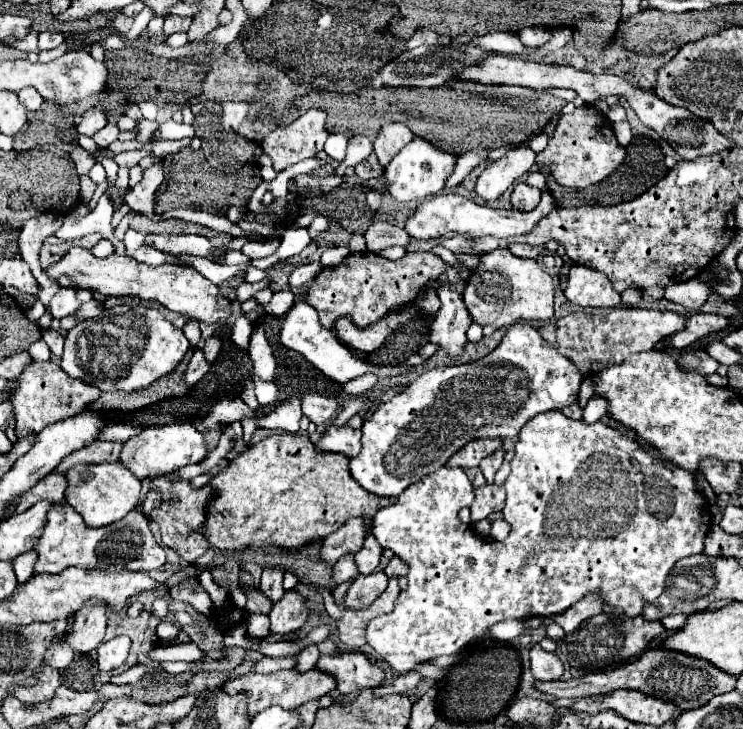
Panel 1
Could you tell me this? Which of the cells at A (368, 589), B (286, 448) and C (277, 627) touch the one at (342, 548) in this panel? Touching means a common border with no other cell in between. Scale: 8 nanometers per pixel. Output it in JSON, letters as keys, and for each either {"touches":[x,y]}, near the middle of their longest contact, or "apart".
{"A":"apart","B":{"touches":[346,522]},"C":"apart"}

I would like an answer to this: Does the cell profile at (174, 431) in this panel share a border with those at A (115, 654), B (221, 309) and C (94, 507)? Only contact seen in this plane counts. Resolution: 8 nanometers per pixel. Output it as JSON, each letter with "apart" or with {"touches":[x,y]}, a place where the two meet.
{"A":"apart","B":"apart","C":{"touches":[129,469]}}

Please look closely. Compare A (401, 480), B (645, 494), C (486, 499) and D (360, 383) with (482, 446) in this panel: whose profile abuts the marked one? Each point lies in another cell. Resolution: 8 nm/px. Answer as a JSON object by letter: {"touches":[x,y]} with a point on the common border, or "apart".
{"A":{"touches":[490,437]},"B":{"touches":[454,467]},"C":"apart","D":"apart"}

